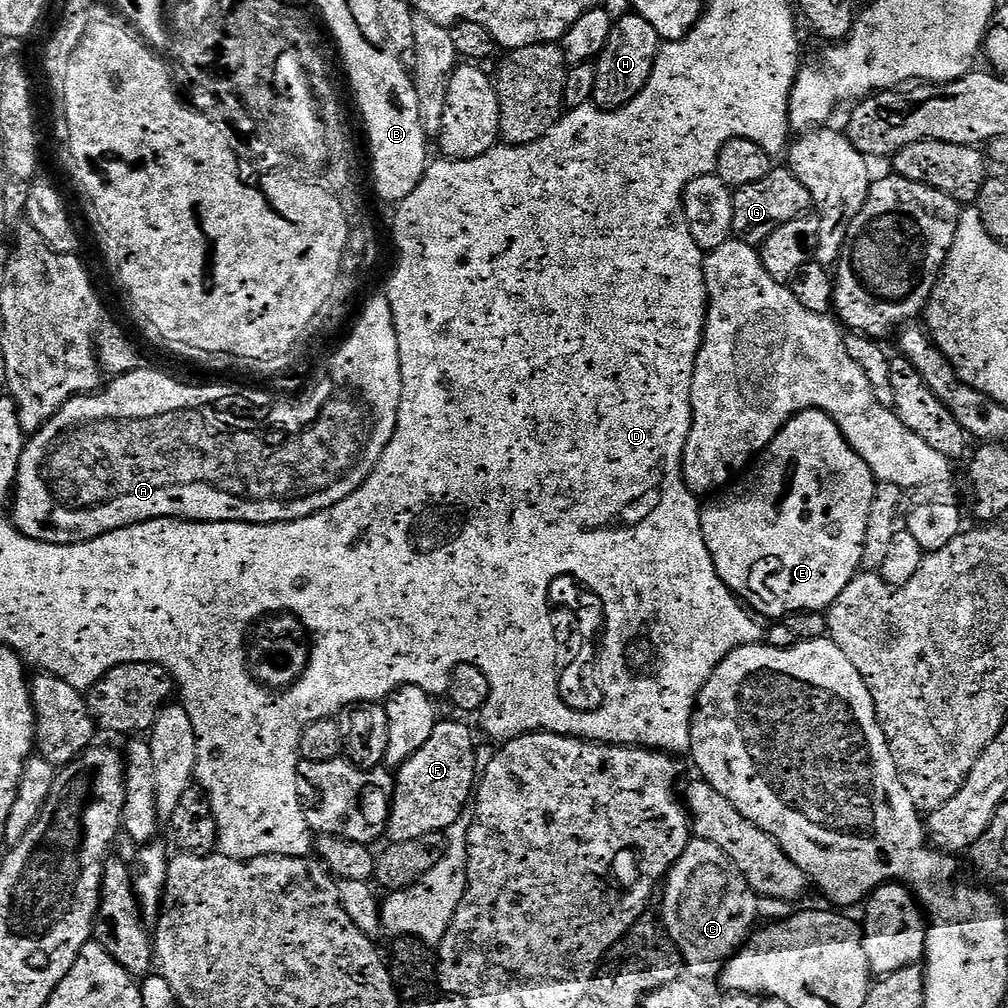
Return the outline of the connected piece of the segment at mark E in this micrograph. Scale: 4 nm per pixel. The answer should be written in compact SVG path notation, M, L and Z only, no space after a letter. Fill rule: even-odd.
M810 411L800 412L786 421L779 434L768 443L768 447L760 453L755 463L747 469L746 475L740 479L737 479L731 486L725 487L719 494L713 495L707 501L709 504L700 508L700 533L712 559L712 565L716 567L716 573L720 575L720 580L732 591L733 596L743 601L757 617L769 616L772 620L780 620L784 616L784 620L793 614L823 613L836 601L838 594L846 590L846 586L858 575L865 561L864 539L870 518L870 502L874 498L877 485L872 471L844 439L840 427L825 412Z

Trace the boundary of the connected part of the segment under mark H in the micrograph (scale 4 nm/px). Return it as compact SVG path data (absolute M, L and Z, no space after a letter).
M635 14L624 16L621 20L619 17L612 25L606 46L594 60L596 77L591 103L606 112L630 103L646 86L661 47L661 38L650 22Z

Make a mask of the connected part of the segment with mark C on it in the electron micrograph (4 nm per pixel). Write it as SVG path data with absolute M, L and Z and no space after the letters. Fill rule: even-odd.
M701 843L700 849L685 852L682 858L668 871L664 888L664 928L667 939L680 951L680 959L683 967L688 968L697 976L695 979L708 980L721 971L722 965L728 957L733 955L751 937L756 924L756 911L759 910L761 901L755 895L736 896L732 889L732 876L734 872L731 867L710 844Z

